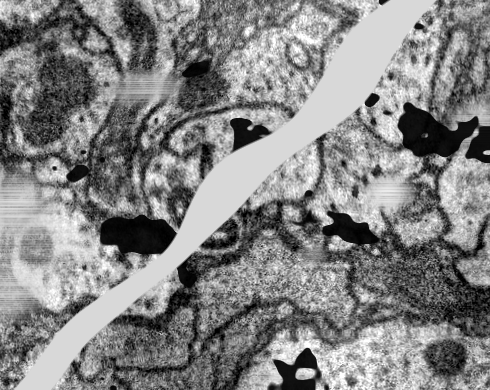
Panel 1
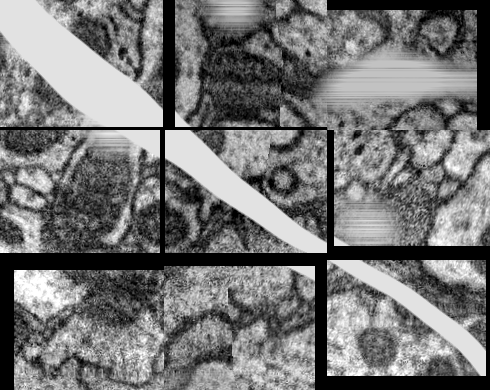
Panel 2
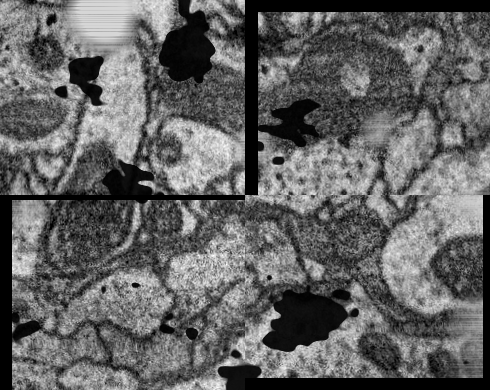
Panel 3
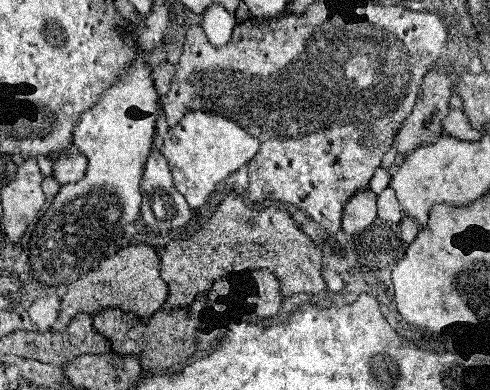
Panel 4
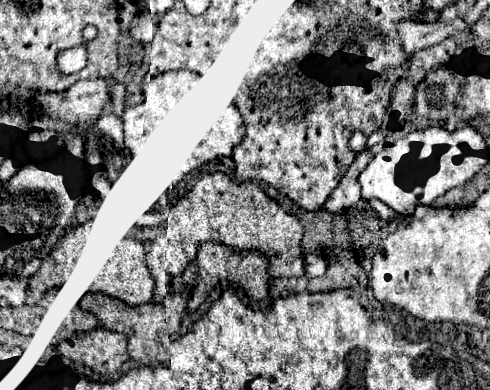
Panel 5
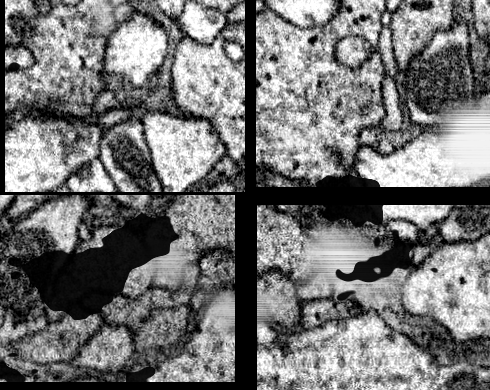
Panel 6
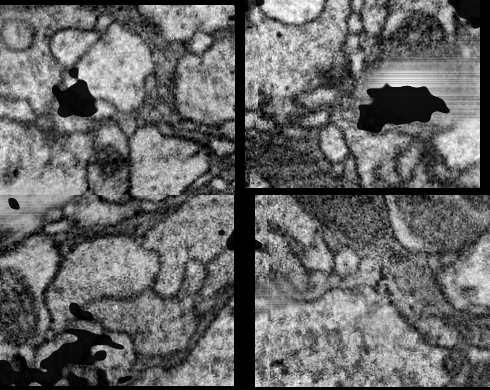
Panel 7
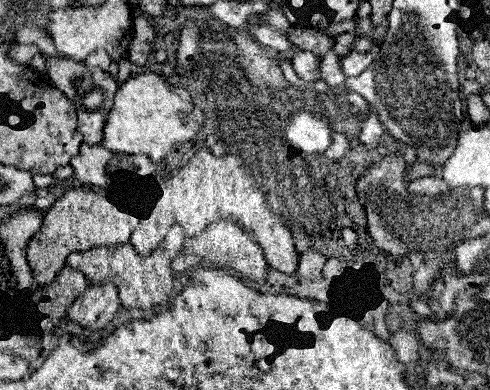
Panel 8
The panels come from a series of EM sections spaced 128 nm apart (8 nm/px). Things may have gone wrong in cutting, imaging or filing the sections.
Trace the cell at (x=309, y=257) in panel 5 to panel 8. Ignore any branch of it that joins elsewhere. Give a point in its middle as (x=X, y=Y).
(x=312, y=262)

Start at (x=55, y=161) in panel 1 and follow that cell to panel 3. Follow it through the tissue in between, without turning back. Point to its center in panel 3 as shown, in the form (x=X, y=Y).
(x=51, y=168)

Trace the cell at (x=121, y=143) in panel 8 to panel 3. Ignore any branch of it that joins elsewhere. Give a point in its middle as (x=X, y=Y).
(x=188, y=154)

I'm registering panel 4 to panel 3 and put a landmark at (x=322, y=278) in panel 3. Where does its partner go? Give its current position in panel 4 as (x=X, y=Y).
(x=339, y=289)

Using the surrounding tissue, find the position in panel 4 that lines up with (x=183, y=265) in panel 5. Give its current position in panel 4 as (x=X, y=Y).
(x=199, y=288)

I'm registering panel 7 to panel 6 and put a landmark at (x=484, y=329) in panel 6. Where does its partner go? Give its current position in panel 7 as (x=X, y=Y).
(x=479, y=307)

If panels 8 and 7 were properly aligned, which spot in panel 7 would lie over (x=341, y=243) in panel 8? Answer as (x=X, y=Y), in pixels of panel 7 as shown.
(x=379, y=240)

